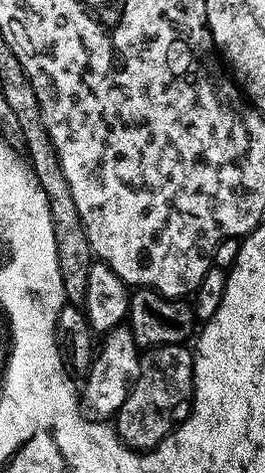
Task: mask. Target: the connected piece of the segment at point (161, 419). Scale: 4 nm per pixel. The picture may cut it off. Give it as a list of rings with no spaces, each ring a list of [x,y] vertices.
[[[185,343],[156,345],[140,356],[140,370],[113,421],[118,439],[135,450],[152,450],[190,417],[194,402],[194,353]]]

